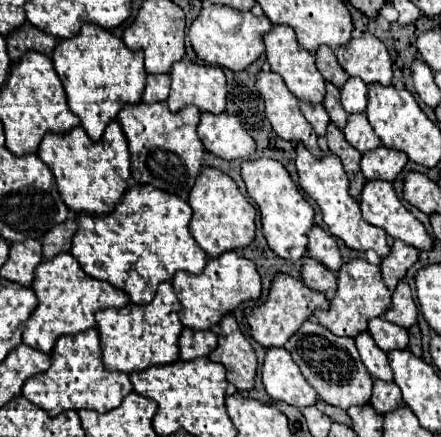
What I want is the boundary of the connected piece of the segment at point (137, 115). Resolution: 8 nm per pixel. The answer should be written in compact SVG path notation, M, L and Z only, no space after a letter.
M135 103L135 105L125 105L119 115L117 115L121 129L127 137L129 143L129 153L131 153L131 175L137 183L149 183L157 189L169 191L177 197L181 197L183 201L187 201L189 189L195 183L195 177L199 175L199 167L203 163L203 143L197 137L197 123L199 123L199 109L195 109L195 105L187 105L183 107L179 113L173 113L167 109L167 103Z

